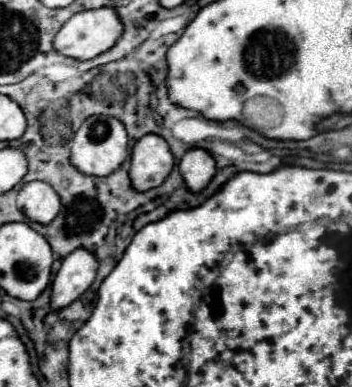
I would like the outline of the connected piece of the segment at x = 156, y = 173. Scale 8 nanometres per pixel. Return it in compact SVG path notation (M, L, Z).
M146 134L132 150L134 160L130 162L130 182L136 192L146 192L160 186L174 166L172 152L164 138Z

